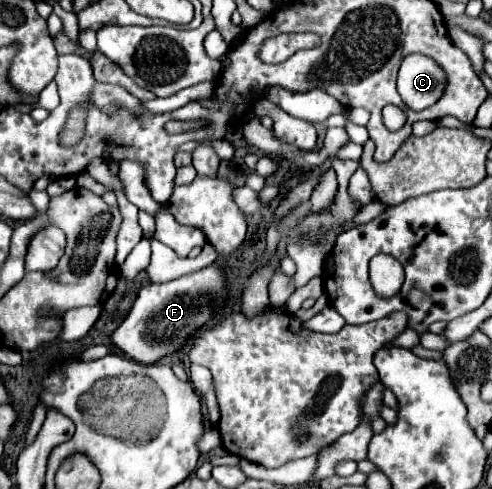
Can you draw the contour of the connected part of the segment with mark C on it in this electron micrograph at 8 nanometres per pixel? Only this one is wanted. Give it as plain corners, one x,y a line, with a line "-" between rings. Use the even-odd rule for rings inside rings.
409,54
399,68
399,94
411,110
425,110
435,104
447,86
445,70
423,54

